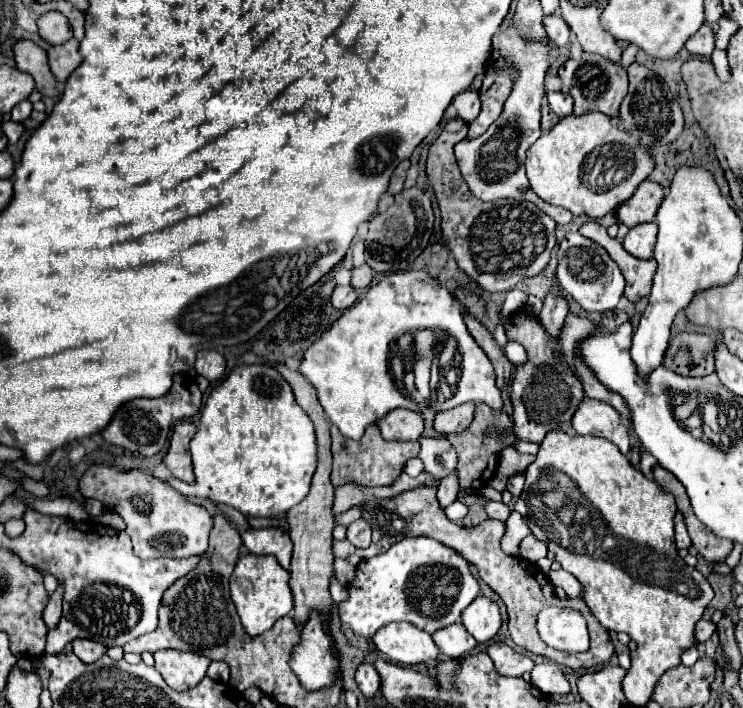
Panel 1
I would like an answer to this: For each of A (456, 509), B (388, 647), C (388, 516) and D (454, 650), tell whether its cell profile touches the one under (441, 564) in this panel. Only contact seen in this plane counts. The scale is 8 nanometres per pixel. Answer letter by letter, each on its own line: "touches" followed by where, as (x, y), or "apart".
A: apart
B: touches (400, 622)
C: touches (427, 537)
D: touches (445, 626)

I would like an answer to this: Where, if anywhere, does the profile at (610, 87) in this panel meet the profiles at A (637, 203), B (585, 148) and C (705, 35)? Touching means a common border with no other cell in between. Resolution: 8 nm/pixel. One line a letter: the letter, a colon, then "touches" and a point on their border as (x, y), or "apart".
A: apart
B: touches (594, 111)
C: apart

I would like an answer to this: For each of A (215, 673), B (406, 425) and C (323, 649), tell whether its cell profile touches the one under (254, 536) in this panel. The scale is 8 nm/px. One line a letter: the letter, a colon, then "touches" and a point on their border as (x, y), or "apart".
A: apart
B: apart
C: apart

